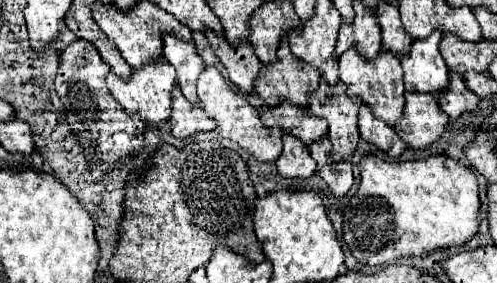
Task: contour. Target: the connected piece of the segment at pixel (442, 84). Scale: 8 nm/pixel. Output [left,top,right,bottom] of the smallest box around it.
[401,32,449,94]

